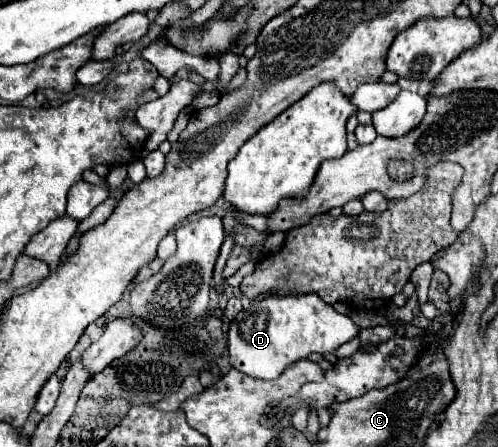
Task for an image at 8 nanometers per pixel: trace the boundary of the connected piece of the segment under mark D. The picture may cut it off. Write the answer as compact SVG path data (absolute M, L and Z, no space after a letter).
M319 294L299 296L267 296L251 302L249 310L241 310L229 326L229 358L231 366L253 378L273 380L283 370L309 354L335 352L341 344L357 336L359 328L345 314L339 314Z

